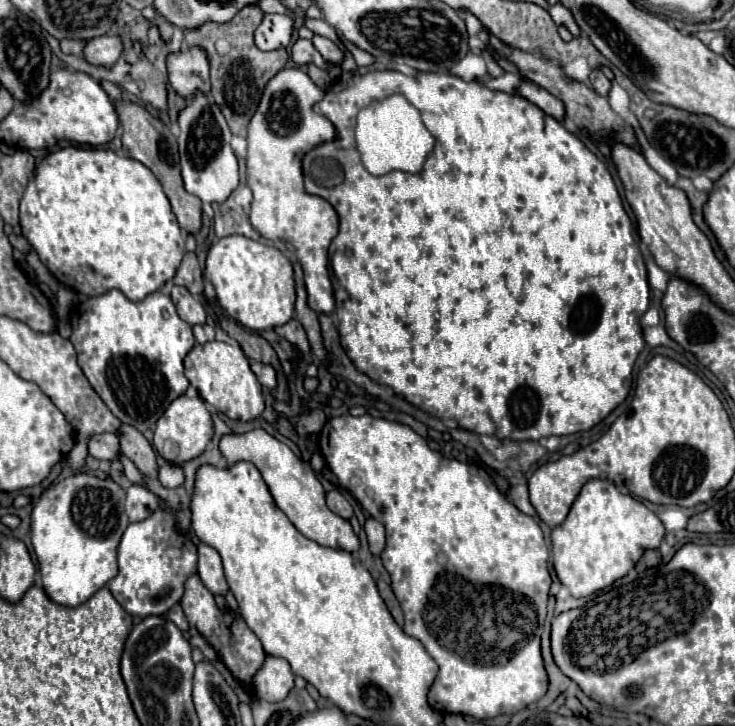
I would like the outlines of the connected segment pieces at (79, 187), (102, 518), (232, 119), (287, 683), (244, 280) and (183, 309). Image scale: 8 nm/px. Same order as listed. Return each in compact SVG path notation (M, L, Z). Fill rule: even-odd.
M68 146L39 161L19 204L19 220L22 234L46 268L64 286L86 296L118 288L128 300L138 302L174 278L184 256L184 238L158 178L142 162L118 156L110 148Z
M78 472L70 474L56 484L52 484L36 506L32 508L32 546L38 558L40 574L42 574L42 584L50 600L54 600L60 606L80 606L84 604L96 588L104 588L116 574L118 574L118 564L116 564L116 548L120 544L120 538L130 524L126 512L124 512L124 498L126 492L110 478L100 480L92 474Z
M250 4L246 8L242 8L242 12L238 12L238 16L234 16L234 20L226 22L226 24L214 24L214 22L206 22L196 30L190 30L186 36L186 44L188 46L202 46L206 50L208 62L210 62L210 82L212 82L212 96L216 100L216 104L222 108L222 114L232 130L232 134L236 136L246 136L246 128L248 122L252 118L252 114L256 112L256 106L260 102L262 90L266 86L266 82L286 66L288 60L288 52L284 48L274 50L274 52L262 52L254 46L254 30L256 26L262 22L264 12ZM218 40L226 40L230 50L226 54L220 54L216 50L216 42Z
M266 656L264 666L254 676L254 690L266 702L282 702L294 688L294 674L284 658Z
M226 236L210 246L204 276L216 290L218 304L228 316L250 330L276 328L292 320L296 288L292 262L274 246L254 242L246 236Z
M174 286L172 288L172 300L174 306L180 314L182 320L186 320L188 324L204 324L206 322L206 310L202 306L200 300L196 300L184 286Z

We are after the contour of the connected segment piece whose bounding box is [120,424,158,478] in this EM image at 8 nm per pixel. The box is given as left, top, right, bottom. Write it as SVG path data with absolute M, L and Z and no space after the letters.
M124 424L120 428L120 446L124 456L128 456L144 476L158 478L156 454L142 432L138 432L134 426Z

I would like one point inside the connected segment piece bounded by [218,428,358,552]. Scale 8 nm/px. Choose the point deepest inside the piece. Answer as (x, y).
(298, 493)

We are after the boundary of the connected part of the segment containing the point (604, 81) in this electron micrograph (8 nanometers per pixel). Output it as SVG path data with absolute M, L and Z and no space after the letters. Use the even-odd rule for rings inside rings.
M598 68L592 70L592 74L590 74L590 82L592 82L592 88L594 88L600 96L608 96L612 82L610 82Z

